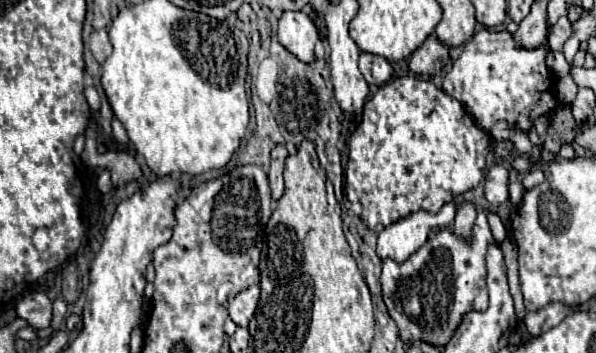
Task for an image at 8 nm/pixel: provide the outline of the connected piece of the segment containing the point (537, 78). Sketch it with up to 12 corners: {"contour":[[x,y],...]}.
{"contour":[[476,32],[442,90],[488,132],[558,106],[544,50]]}

